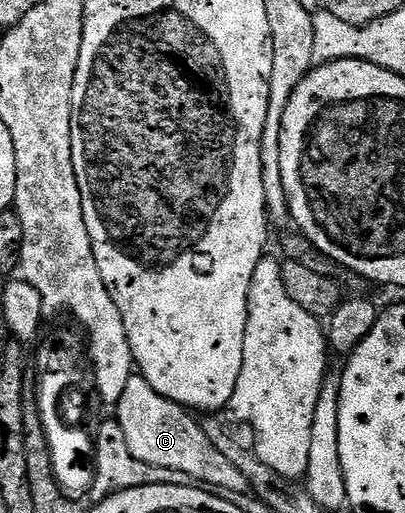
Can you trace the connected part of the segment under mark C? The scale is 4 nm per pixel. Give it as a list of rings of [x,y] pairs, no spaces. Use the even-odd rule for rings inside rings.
[[[133,375],[129,379],[125,392],[121,394],[117,412],[125,443],[128,444],[134,459],[153,464],[154,467],[181,471],[182,474],[191,475],[195,483],[202,483],[215,491],[248,492],[245,476],[213,447],[205,435],[203,425],[195,422],[191,418],[194,416],[182,405],[165,399],[165,395],[157,395],[157,391],[149,387],[142,375]]]

